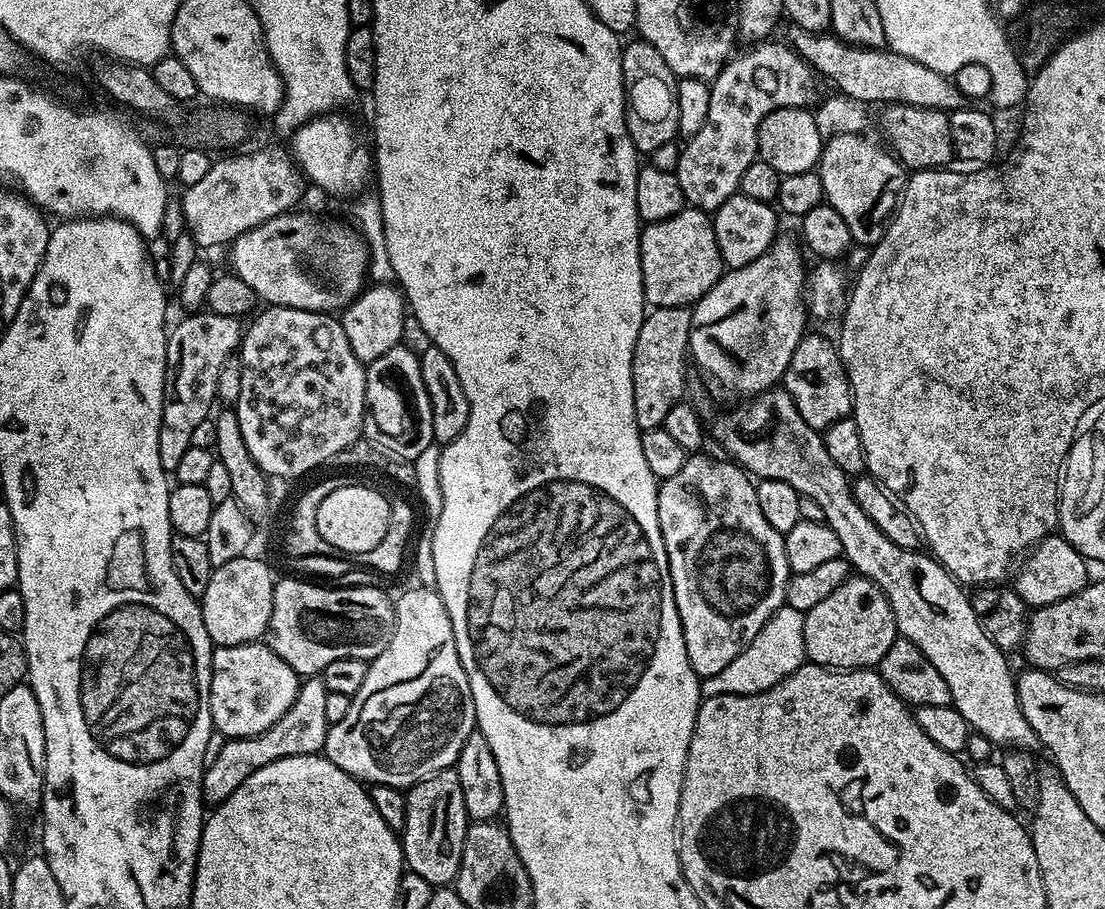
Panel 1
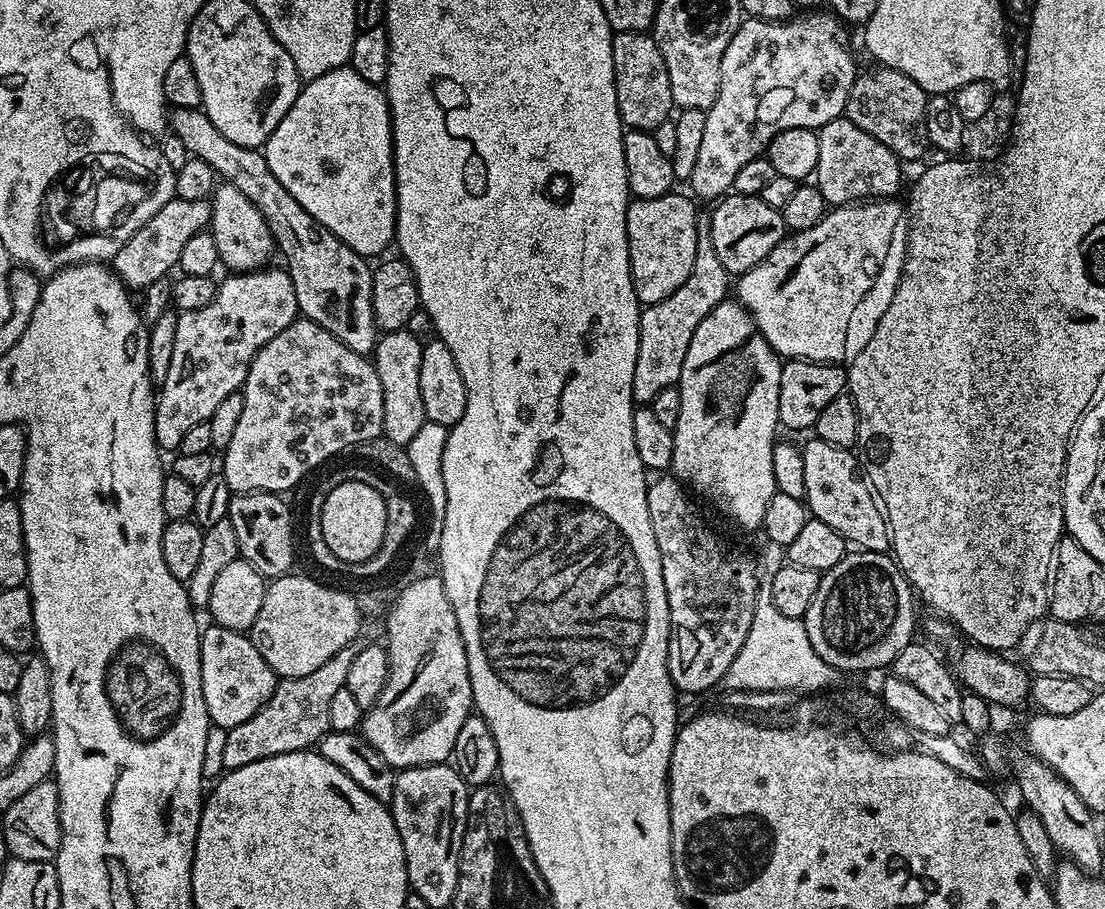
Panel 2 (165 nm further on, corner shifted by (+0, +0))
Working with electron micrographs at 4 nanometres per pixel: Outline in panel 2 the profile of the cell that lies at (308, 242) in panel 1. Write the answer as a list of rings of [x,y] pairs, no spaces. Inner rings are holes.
[[[225,182],[217,183],[210,197],[210,203],[212,206],[210,231],[214,238],[214,246],[218,246],[220,264],[228,267],[233,273],[256,270],[267,265],[271,261],[268,259],[274,255],[274,243],[258,207],[254,206],[241,190],[236,190],[234,186]]]

